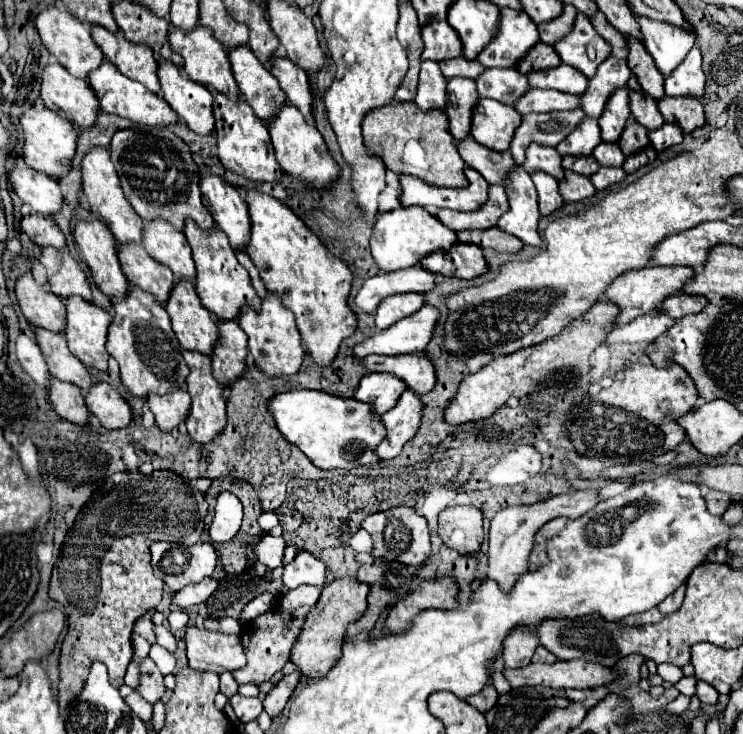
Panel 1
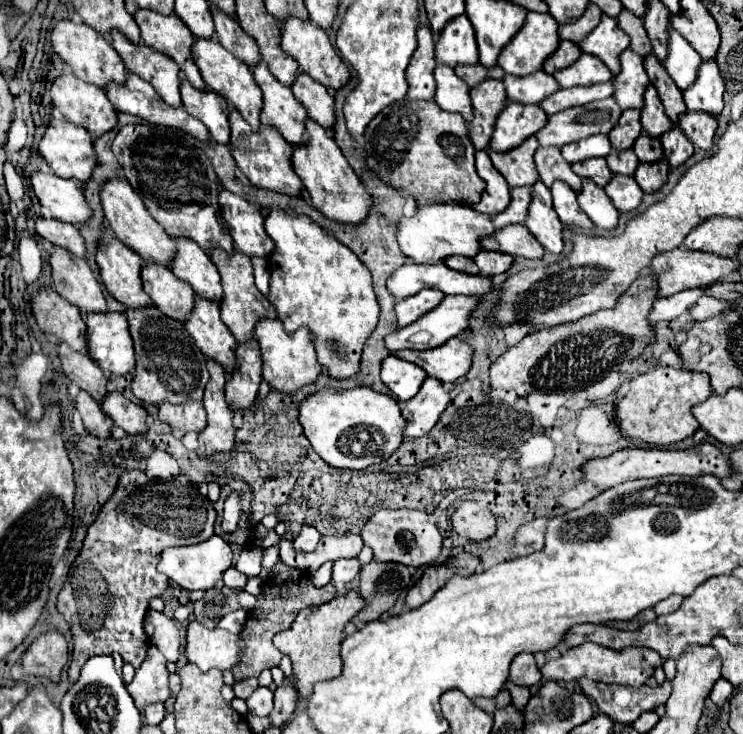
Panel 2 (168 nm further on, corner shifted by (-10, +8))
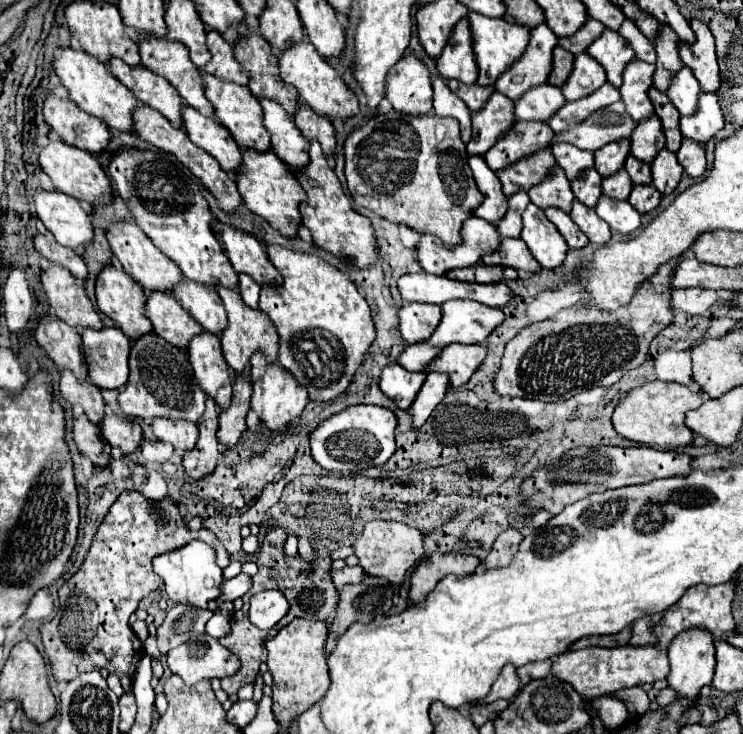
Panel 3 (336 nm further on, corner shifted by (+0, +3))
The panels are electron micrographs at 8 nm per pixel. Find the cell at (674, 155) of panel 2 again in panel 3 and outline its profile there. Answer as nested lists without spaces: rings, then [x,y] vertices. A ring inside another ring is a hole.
[[[662,150],[652,162],[652,184],[660,194],[672,194],[682,178],[684,168],[678,164],[676,154],[670,150]]]

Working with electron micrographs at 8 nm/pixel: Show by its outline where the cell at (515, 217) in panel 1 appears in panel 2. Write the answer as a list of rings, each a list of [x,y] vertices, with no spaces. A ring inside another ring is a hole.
[[[542,181],[532,187],[532,201],[524,225],[542,243],[544,249],[556,255],[562,251],[562,223],[552,209],[550,189]]]

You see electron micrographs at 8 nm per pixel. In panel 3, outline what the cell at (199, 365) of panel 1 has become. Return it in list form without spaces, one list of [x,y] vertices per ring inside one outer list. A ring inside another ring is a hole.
[[[206,400],[206,410],[202,418],[198,420],[200,438],[196,442],[196,448],[184,454],[182,466],[186,474],[194,480],[200,480],[214,472],[216,462],[220,458],[220,442],[216,438],[218,432],[218,408],[214,406],[214,400]]]

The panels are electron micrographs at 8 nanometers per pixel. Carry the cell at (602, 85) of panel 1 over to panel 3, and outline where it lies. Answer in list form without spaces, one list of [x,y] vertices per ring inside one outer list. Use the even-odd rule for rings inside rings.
[[[634,60],[624,70],[624,84],[620,88],[622,102],[626,104],[626,110],[630,116],[640,122],[654,114],[654,106],[648,98],[648,90],[652,88],[652,76],[654,76],[654,64]]]

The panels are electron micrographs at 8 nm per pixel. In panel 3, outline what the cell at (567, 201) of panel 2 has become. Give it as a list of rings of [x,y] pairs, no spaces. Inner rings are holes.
[[[548,208],[546,216],[558,228],[558,232],[564,236],[568,248],[584,248],[588,244],[586,236],[582,236],[582,232],[578,230],[578,226],[572,222],[572,218],[566,212],[562,212],[558,208]]]

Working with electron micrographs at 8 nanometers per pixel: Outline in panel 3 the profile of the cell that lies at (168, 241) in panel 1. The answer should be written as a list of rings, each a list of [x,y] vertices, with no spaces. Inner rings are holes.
[[[182,280],[182,284],[172,294],[182,308],[210,334],[220,334],[226,328],[228,318],[224,304],[214,288],[206,288],[202,284],[194,284],[192,280]]]

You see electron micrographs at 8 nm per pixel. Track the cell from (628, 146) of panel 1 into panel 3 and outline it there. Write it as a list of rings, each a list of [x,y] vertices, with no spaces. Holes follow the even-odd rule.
[[[634,156],[626,158],[626,172],[630,174],[630,180],[634,186],[648,186],[652,184],[652,170],[646,162],[638,162],[634,160]]]

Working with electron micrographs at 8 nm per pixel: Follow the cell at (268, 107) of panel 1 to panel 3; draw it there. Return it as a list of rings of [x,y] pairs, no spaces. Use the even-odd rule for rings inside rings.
[[[260,100],[264,108],[264,126],[272,134],[272,150],[274,154],[290,166],[292,172],[302,172],[308,164],[308,140],[300,134],[294,120],[286,116],[280,104],[272,100]]]

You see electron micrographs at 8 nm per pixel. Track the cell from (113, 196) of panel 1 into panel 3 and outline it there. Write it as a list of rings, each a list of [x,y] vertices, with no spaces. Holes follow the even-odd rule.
[[[116,222],[108,232],[106,238],[112,246],[114,256],[120,260],[124,272],[134,278],[146,292],[166,292],[172,294],[172,290],[184,280],[182,270],[178,264],[174,264],[166,254],[158,252],[158,248],[152,244],[152,240],[134,224],[134,222]]]

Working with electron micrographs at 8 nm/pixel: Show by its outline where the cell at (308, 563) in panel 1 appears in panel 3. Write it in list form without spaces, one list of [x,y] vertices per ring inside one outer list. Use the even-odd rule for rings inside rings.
[[[346,566],[338,572],[332,572],[332,582],[338,590],[342,590],[342,586],[346,586],[346,584],[360,584],[364,578],[366,578],[366,574],[362,572],[360,566],[354,566],[354,568]]]

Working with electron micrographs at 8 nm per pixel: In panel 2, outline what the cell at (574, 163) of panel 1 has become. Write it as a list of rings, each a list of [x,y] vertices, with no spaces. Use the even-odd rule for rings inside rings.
[[[602,157],[572,163],[572,171],[576,175],[580,175],[580,177],[594,179],[600,187],[604,187],[604,183],[608,183],[608,179],[610,179],[610,169],[608,169],[608,165],[606,165],[606,161]]]

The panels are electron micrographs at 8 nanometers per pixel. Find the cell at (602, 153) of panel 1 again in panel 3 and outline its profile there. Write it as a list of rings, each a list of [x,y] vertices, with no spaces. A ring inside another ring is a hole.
[[[622,168],[622,172],[616,172],[614,176],[604,178],[602,182],[602,194],[614,200],[628,200],[632,192],[632,184],[630,184],[630,176],[626,176],[626,170]]]

